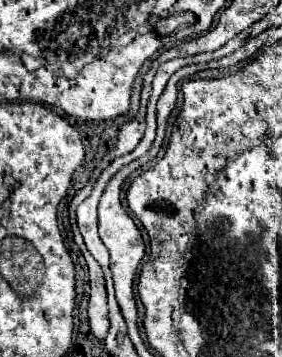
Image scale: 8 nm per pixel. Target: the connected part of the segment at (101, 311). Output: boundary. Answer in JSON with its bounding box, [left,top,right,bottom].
[85,257,109,341]

